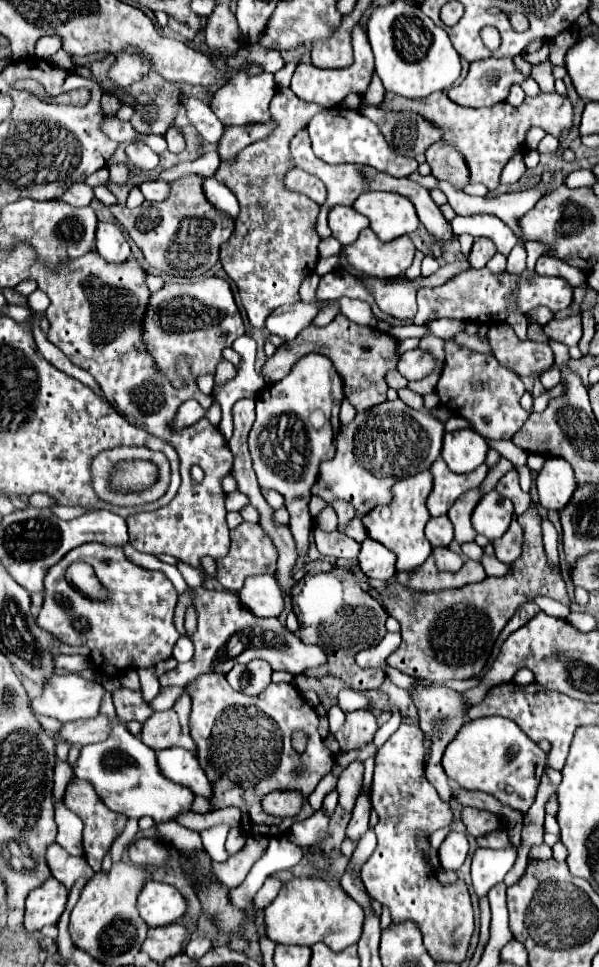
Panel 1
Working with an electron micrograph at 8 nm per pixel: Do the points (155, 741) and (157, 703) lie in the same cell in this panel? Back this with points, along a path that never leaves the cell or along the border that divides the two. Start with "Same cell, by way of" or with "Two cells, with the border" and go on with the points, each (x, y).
Two cells, with the border (154, 712), (161, 712), (171, 709), (171, 707), (173, 707), (173, 705), (177, 702), (177, 699), (180, 698), (182, 694), (187, 693)

